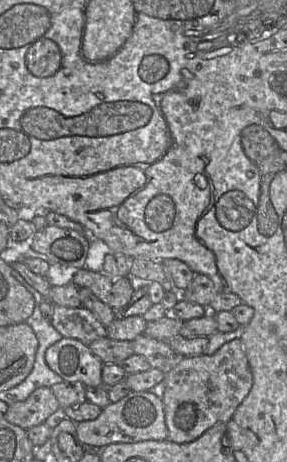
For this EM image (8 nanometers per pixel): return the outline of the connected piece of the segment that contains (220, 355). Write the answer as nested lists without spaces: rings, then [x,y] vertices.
[[[241,340],[222,345],[212,355],[185,357],[165,371],[164,405],[167,440],[188,443],[199,438],[217,423],[228,423],[249,394],[253,385],[252,371],[242,348]]]

